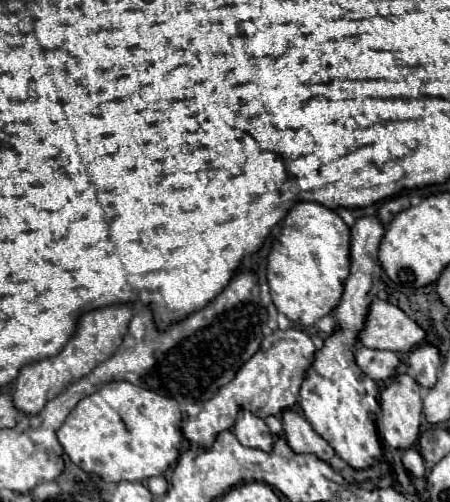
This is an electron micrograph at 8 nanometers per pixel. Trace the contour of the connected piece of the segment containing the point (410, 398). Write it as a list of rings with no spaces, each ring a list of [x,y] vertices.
[[[399,374],[381,392],[381,417],[377,421],[377,428],[381,439],[393,450],[407,450],[419,436],[419,424],[423,412],[419,388],[421,386],[409,374]]]

